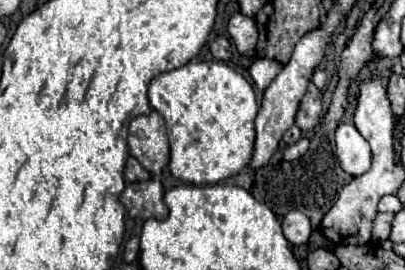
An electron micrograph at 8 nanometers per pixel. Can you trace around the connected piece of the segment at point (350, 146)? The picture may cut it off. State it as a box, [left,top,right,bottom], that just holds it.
[337,123,371,175]

